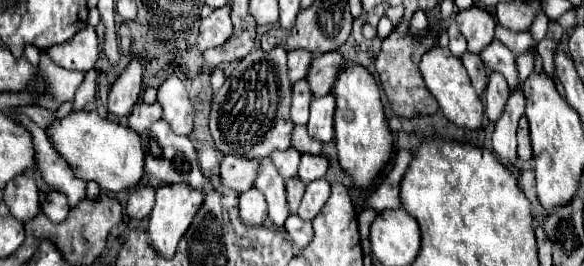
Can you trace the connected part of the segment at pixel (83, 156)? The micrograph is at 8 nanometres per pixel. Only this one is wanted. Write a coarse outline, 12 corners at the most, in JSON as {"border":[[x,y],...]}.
{"border":[[95,111],[53,119],[83,181],[119,193],[145,175],[139,135]]}

